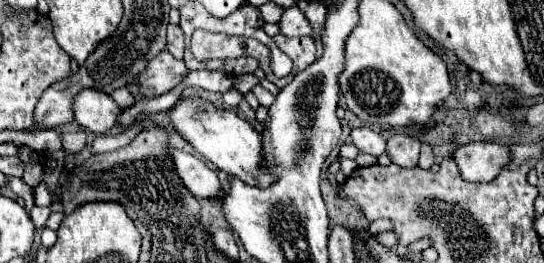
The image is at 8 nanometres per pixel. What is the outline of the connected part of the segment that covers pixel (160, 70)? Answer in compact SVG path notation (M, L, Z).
M161 51L147 63L147 69L137 77L137 83L145 99L151 99L177 87L183 77L187 77L187 73L189 69L185 67L183 59L175 59L169 51Z

